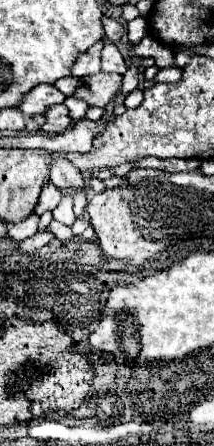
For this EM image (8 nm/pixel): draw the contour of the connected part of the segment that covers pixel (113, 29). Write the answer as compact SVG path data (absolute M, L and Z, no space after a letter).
M103 16L103 30L105 30L105 38L109 40L109 42L119 42L121 40L121 36L123 36L123 32L125 32L125 26L123 24L119 24L117 20L113 20L113 18L107 18L107 16Z

